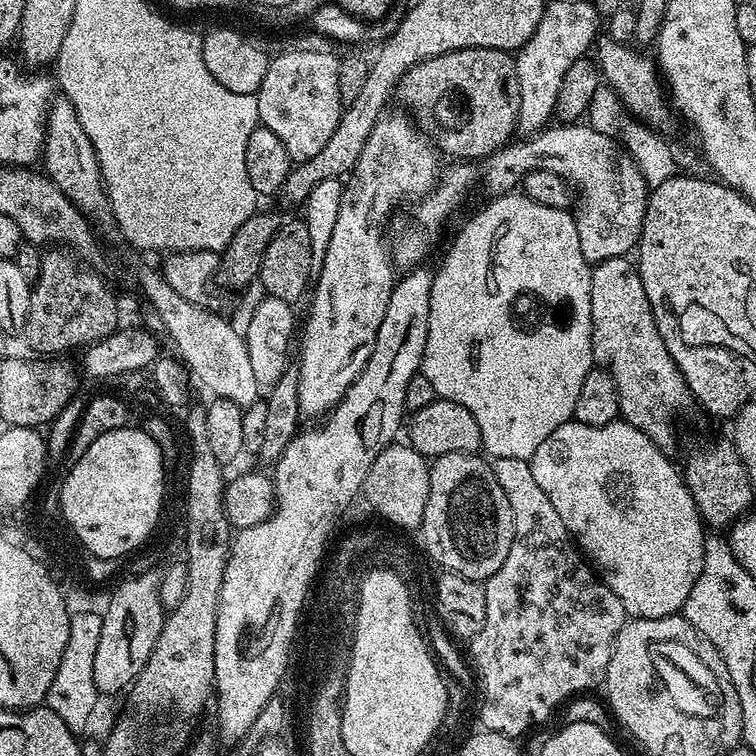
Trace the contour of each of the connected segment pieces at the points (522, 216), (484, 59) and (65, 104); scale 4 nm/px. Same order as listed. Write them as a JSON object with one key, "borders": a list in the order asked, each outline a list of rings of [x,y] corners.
{"borders":[[[[523,194],[497,196],[487,202],[489,204],[481,212],[474,213],[461,226],[460,233],[453,238],[452,245],[449,246],[448,253],[440,264],[440,269],[438,267],[435,269],[430,290],[430,326],[426,334],[422,374],[430,382],[430,386],[434,386],[439,399],[458,402],[458,406],[466,406],[466,410],[474,414],[474,422],[478,422],[478,430],[482,430],[483,451],[489,457],[496,460],[522,458],[531,461],[534,450],[558,429],[558,426],[573,419],[574,402],[578,402],[578,390],[582,390],[582,382],[594,366],[590,318],[592,268],[582,254],[582,242],[578,242],[576,218],[569,209],[542,206],[542,202],[534,202],[534,198]]],[[[463,48],[462,50],[454,50],[446,54],[438,54],[429,60],[422,60],[410,70],[406,70],[400,94],[401,102],[408,106],[409,109],[407,108],[407,111],[410,113],[412,119],[416,121],[420,131],[427,134],[432,143],[436,145],[437,149],[445,157],[456,156],[452,158],[460,162],[483,161],[485,158],[491,156],[493,152],[498,152],[501,148],[505,147],[513,139],[516,132],[516,119],[518,118],[518,74],[516,73],[516,62],[513,53],[510,52],[503,52],[497,48]]],[[[53,99],[48,110],[48,120],[44,123],[42,168],[48,179],[53,180],[58,190],[62,190],[62,194],[66,194],[72,205],[85,216],[109,219],[108,196],[104,193],[104,179],[94,148],[90,146],[90,138],[86,138],[86,130],[82,130],[82,122],[78,122],[78,114],[74,114],[74,106],[68,99]]]]}

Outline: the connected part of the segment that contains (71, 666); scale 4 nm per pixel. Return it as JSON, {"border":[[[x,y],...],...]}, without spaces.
{"border":[[[77,612],[71,615],[70,636],[46,697],[47,707],[54,710],[66,722],[68,728],[77,734],[83,733],[82,730],[87,726],[96,708],[96,702],[100,699],[100,693],[94,686],[93,658],[102,630],[101,618],[102,614],[99,612]]]}

